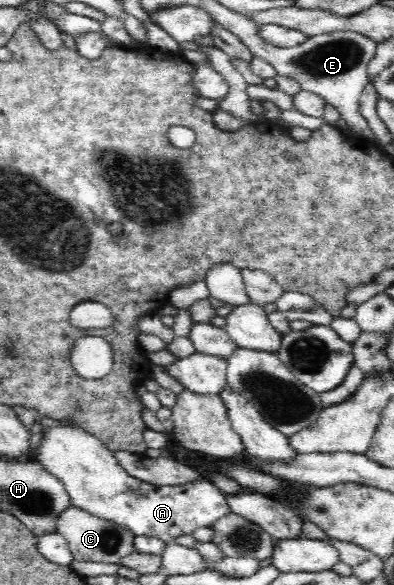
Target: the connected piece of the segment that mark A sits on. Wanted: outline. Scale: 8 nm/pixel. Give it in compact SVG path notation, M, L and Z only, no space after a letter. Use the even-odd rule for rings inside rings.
M58 424L58 426L44 426L42 432L45 437L32 460L38 461L46 471L57 476L64 483L70 496L71 507L120 524L136 536L156 537L168 545L174 543L180 536L192 535L200 528L212 527L218 519L232 513L224 493L213 482L204 478L198 482L178 486L156 486L128 474L118 463L116 455L101 440L82 428Z

